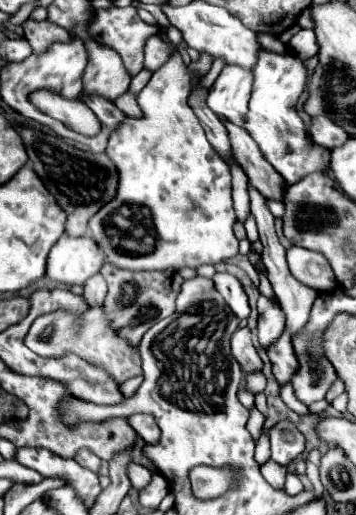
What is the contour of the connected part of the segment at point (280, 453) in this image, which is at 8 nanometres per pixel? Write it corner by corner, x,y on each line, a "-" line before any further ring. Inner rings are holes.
278,422
270,430
272,460
280,466
288,466
304,450
304,436
292,426
292,422

